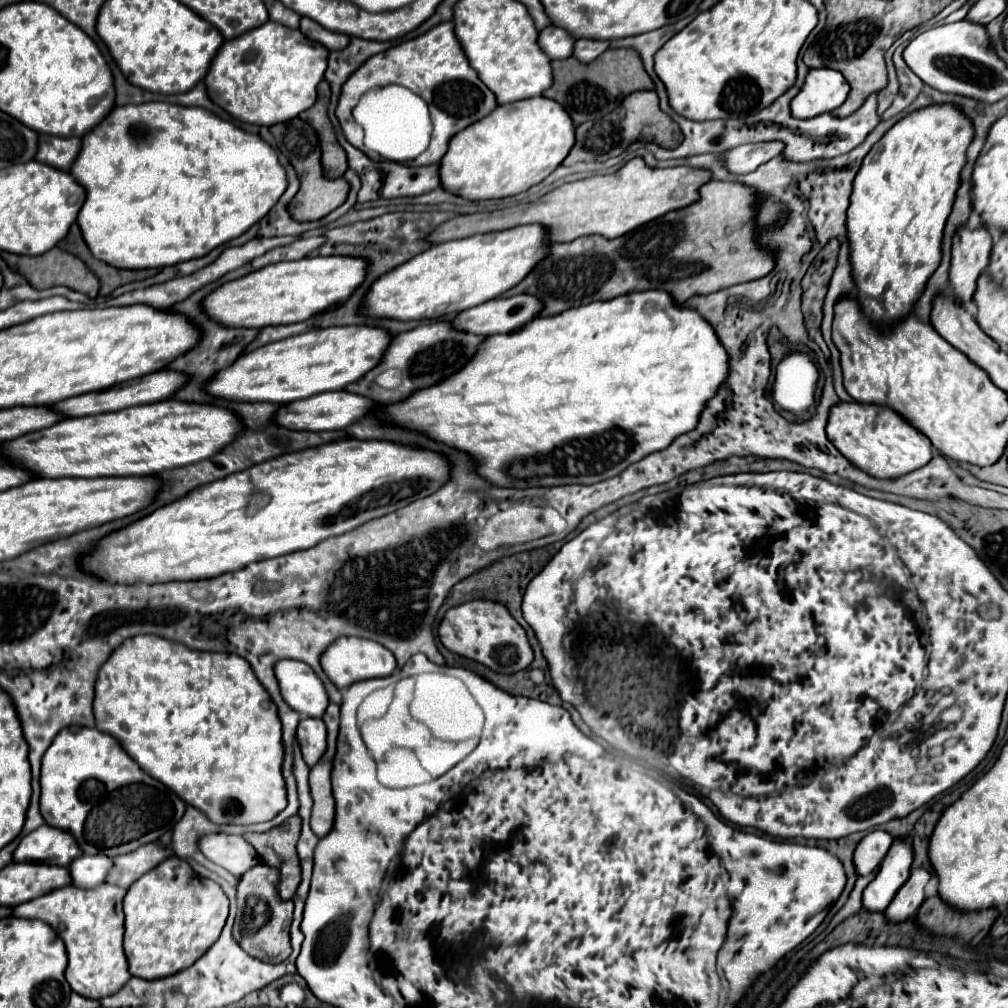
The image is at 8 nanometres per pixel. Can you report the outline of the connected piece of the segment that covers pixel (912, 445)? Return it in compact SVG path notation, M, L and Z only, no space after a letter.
M837 402L829 410L827 436L845 458L875 478L899 478L919 466L925 466L933 458L931 440L905 416L881 404Z

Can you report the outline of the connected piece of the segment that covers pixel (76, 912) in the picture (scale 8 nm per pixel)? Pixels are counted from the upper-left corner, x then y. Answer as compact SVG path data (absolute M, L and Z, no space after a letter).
M101 884L93 890L81 890L75 886L63 886L31 902L15 906L13 914L19 918L33 918L47 922L67 946L69 966L65 978L71 984L73 992L85 998L103 998L115 994L131 978L129 964L121 946L123 938L123 902L125 890L111 884Z

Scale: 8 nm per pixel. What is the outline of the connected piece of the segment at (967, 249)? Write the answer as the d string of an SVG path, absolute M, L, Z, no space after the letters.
M961 224L953 236L953 260L951 260L951 270L949 270L949 280L953 286L953 296L969 304L977 278L983 272L983 268L989 262L991 254L991 234L983 224L977 228L967 228L967 224Z

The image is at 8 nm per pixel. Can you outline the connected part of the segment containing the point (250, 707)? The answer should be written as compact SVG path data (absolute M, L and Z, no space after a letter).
M135 636L123 642L123 646L115 648L107 662L99 668L95 682L95 700L93 700L97 728L115 736L123 750L155 780L173 790L185 804L199 808L217 824L257 824L275 818L287 806L287 790L285 780L281 776L281 760L283 760L283 744L281 744L281 726L277 718L275 704L271 702L267 690L263 690L261 682L255 678L251 666L235 656L235 654L219 654L219 652L197 652L183 644L171 642L159 636Z

